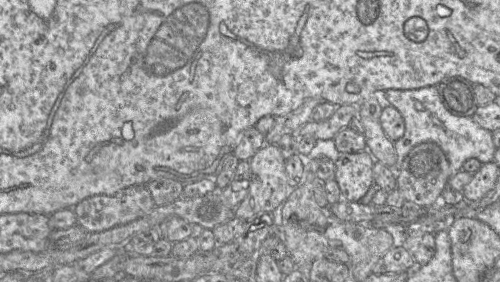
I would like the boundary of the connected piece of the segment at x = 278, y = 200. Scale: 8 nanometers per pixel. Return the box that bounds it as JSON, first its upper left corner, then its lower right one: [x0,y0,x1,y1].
[235,143,291,220]

